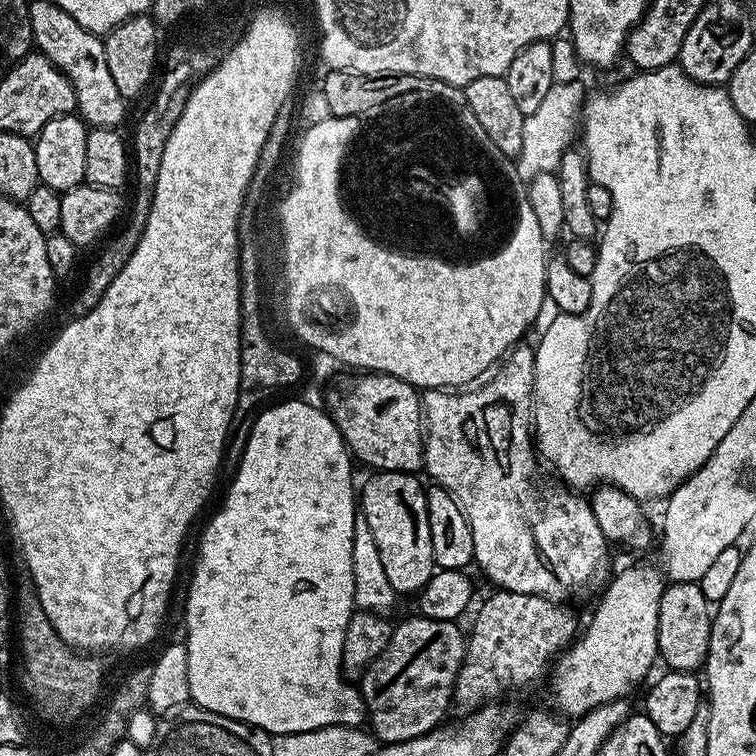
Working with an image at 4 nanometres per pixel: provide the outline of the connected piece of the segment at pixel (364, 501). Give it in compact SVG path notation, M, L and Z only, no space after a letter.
M373 471L372 477L364 484L364 489L359 489L358 492L358 508L362 513L362 519L366 522L366 526L370 526L370 534L374 534L374 543L378 545L378 555L382 558L382 567L386 570L386 578L390 582L390 586L394 586L397 594L404 594L404 592L412 592L412 594L419 593L421 588L426 586L426 582L430 582L432 573L436 568L434 562L434 554L430 546L430 518L426 514L426 488L425 485L420 485L420 476L411 472L378 472Z

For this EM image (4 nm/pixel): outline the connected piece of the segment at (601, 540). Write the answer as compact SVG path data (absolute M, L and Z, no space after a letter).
M517 346L509 351L506 359L499 365L500 373L489 384L481 383L481 388L473 387L471 390L428 390L422 396L422 411L426 425L426 439L424 441L424 467L428 472L433 485L445 488L458 502L458 510L466 514L466 522L470 522L470 534L474 534L474 564L480 567L490 579L496 583L497 589L518 594L538 594L551 600L561 602L571 601L575 592L580 592L591 580L599 576L607 577L608 572L608 548L610 541L602 534L602 526L598 526L598 518L594 518L594 510L587 499L584 500L579 491L573 490L563 483L548 484L545 488L536 488L536 460L538 453L534 447L534 425L532 422L532 401L534 399L534 358L537 353L525 346Z

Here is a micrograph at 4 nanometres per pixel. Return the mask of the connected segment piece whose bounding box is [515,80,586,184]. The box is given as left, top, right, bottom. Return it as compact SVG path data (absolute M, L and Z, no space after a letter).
M558 80L552 84L545 99L534 110L534 113L524 117L522 128L522 150L516 157L516 174L523 183L528 183L538 176L538 174L555 172L557 166L561 164L562 154L569 149L572 138L572 128L574 126L573 116L579 115L586 102L586 91L583 84L574 80L563 82Z

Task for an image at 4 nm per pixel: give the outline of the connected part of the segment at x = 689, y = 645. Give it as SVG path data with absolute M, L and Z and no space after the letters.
M672 582L667 585L658 606L658 656L677 672L695 673L708 659L713 605L702 594L699 583Z

